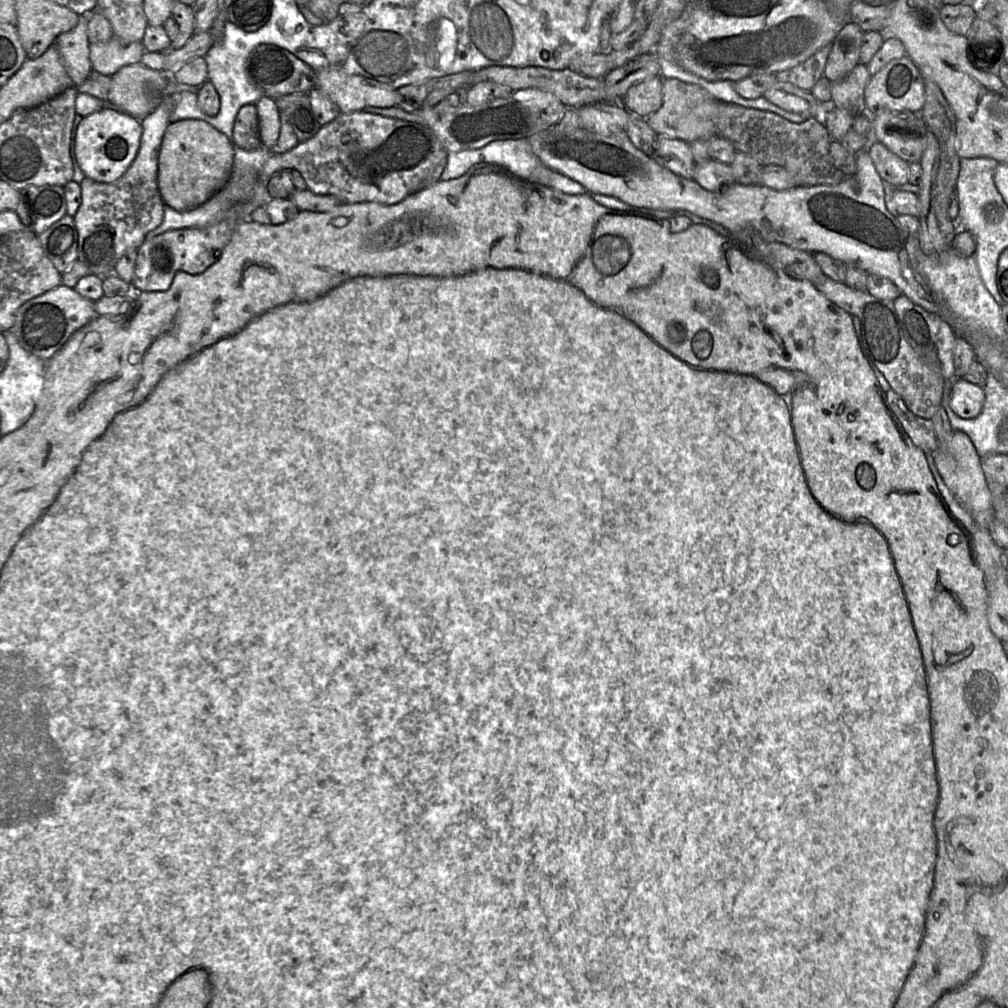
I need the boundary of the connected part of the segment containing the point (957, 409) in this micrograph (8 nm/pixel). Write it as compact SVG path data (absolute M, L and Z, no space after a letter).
M962 378L953 381L949 407L960 417L964 419L977 417L982 411L984 401L984 387Z

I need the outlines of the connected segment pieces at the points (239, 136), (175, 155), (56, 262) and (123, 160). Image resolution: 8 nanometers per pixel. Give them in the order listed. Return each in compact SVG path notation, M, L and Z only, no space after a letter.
M254 104L242 106L234 121L234 143L245 150L255 150L262 146L259 137L257 109Z
M198 119L170 123L158 156L158 189L166 206L183 212L210 199L227 183L234 163L234 149L227 136Z
M66 214L38 236L45 254L61 274L78 260L78 233L72 216Z
M110 107L82 118L76 131L75 156L85 177L102 183L111 183L120 178L138 153L142 136L141 121Z

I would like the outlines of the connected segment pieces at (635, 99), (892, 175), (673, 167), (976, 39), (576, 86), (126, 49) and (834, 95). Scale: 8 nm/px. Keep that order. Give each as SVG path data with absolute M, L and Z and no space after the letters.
M658 75L631 86L622 98L623 106L643 118L656 112L663 102L663 80Z
M879 142L870 147L869 154L882 180L892 186L901 186L909 182L909 162Z
M658 135L651 157L681 177L687 179L694 177L697 163L692 154L690 143L687 141Z
M976 16L967 34L967 38L972 45L973 56L976 61L977 56L981 56L981 63L995 62L999 59L999 57L1003 57L1001 47L1001 35L998 28L993 23Z
M538 66L525 67L490 67L476 71L471 76L471 84L483 81L492 81L512 88L522 90L527 88L538 88L553 93L566 107L578 107L583 103L595 103L605 101L604 77L588 77L574 73L568 69L552 70Z
M113 36L106 42L89 45L91 71L112 76L122 67L140 63L145 48L140 41L125 41Z
M858 63L843 79L831 82L831 101L853 115L866 112L865 88L871 78L867 65Z

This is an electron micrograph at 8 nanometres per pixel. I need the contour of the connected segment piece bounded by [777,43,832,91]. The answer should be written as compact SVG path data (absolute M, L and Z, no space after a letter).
M832 43L819 49L814 55L791 69L777 72L777 79L789 82L805 91L811 91L822 78L824 66L832 48Z

